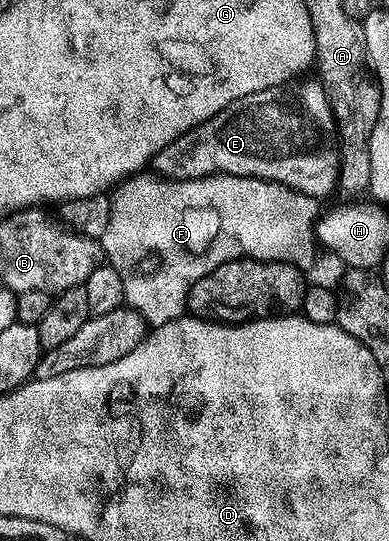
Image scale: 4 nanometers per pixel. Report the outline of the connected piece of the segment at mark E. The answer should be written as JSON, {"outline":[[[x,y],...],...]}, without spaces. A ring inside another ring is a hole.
{"outline":[[[289,82],[287,84],[279,84],[278,86],[270,86],[270,90],[258,90],[246,98],[238,98],[238,102],[230,102],[230,106],[223,108],[218,115],[201,124],[199,128],[192,128],[186,134],[174,138],[174,142],[170,142],[170,146],[163,148],[153,158],[151,167],[166,180],[200,180],[204,176],[215,176],[217,174],[225,176],[253,176],[255,180],[268,180],[271,184],[285,184],[286,187],[294,189],[295,192],[301,192],[313,198],[328,196],[332,191],[335,193],[340,178],[340,158],[337,152],[338,140],[333,135],[334,121],[332,118],[332,107],[328,105],[328,97],[324,95],[319,87],[307,88],[306,85],[300,83]]]}

